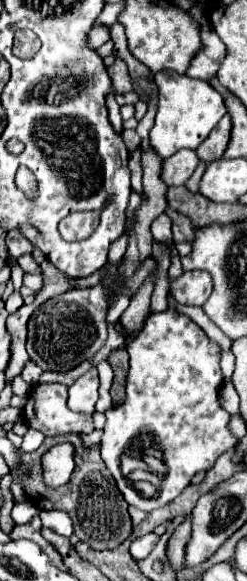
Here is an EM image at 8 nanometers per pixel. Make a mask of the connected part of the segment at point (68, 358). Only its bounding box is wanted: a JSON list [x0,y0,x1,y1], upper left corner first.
[27,285,107,371]

